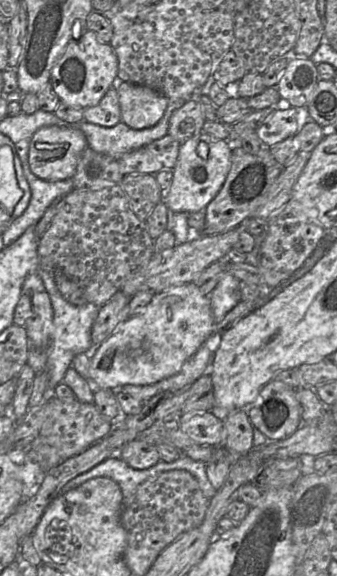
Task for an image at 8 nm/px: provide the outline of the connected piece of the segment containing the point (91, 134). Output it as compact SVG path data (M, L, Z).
M169 99L169 103L167 105L166 111L160 121L149 128L144 129L133 129L126 125L124 122L120 121L113 127L104 127L97 124L89 123L86 121L81 121L77 124L68 124L64 123L64 126L74 125L79 128L85 135L88 146L99 152L101 154L114 157L118 159L122 155L131 152L133 150L139 149L145 145L150 144L151 142L160 139L168 134L169 130L169 120L175 110L180 108L185 104L185 100L183 99Z

